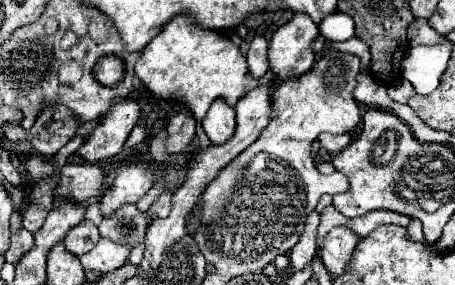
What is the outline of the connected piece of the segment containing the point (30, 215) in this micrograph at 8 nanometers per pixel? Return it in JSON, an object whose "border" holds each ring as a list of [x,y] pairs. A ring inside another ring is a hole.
{"border":[[[29,206],[23,214],[23,228],[29,230],[31,234],[39,232],[41,226],[43,226],[43,220],[45,220],[47,212],[43,208],[35,208],[35,206]]]}

